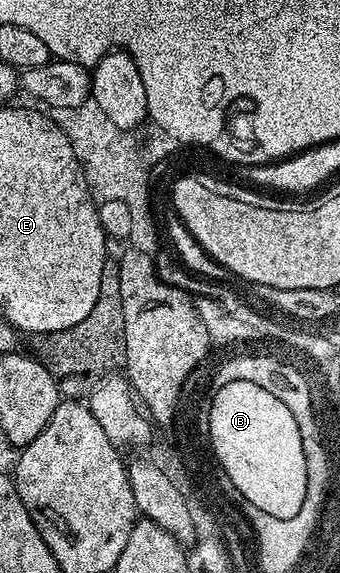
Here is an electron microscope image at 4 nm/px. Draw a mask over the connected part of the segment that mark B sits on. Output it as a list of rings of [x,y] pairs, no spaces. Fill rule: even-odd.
[[[231,384],[231,388],[223,388],[219,395],[219,400],[215,400],[213,413],[214,443],[221,458],[221,463],[227,465],[227,470],[231,473],[233,486],[241,492],[243,496],[251,496],[255,504],[260,508],[267,508],[267,512],[275,512],[275,516],[291,516],[295,508],[299,508],[299,500],[303,500],[303,452],[299,452],[299,436],[295,436],[295,424],[291,424],[291,416],[287,416],[287,408],[283,404],[275,404],[267,392],[259,392],[259,388],[251,388],[251,384]]]

